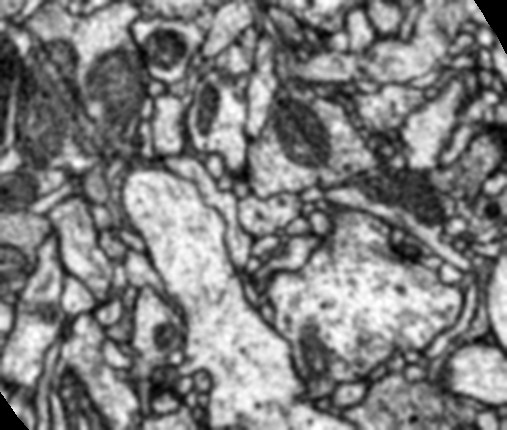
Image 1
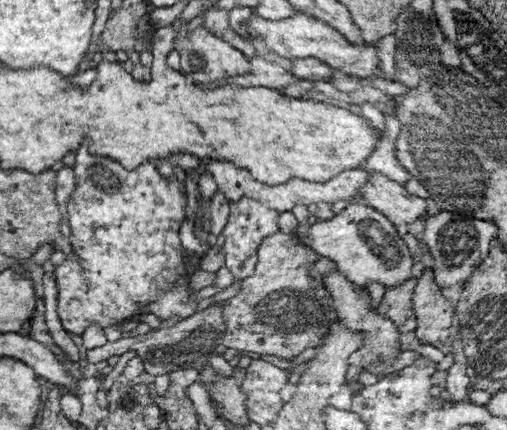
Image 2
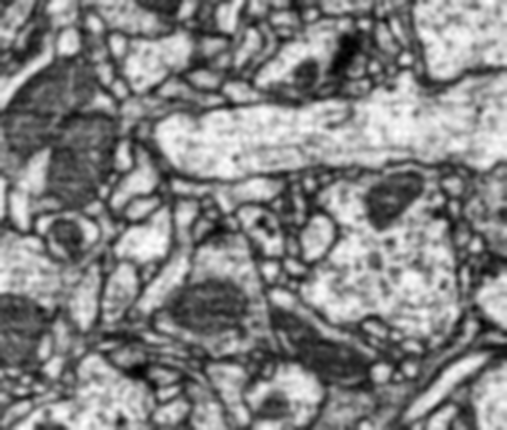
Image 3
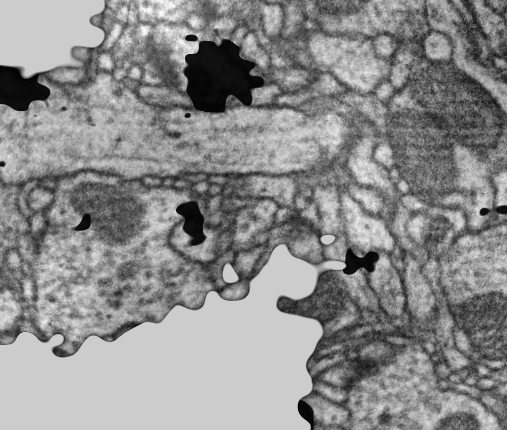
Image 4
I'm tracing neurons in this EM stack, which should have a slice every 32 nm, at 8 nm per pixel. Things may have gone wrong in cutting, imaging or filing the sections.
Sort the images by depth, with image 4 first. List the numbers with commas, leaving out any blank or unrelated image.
4, 3, 1, 2

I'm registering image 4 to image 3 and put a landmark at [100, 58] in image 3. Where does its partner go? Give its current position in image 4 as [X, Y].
[403, 61]

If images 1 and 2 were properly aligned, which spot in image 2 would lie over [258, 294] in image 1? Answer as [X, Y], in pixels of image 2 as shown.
[183, 170]

